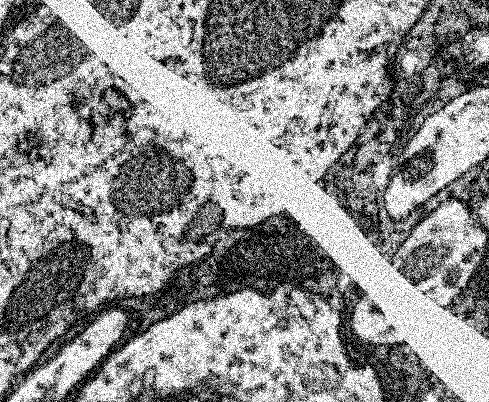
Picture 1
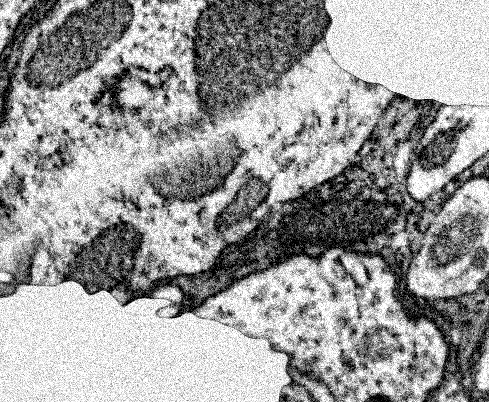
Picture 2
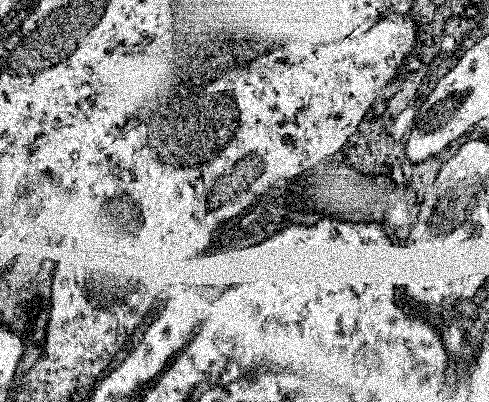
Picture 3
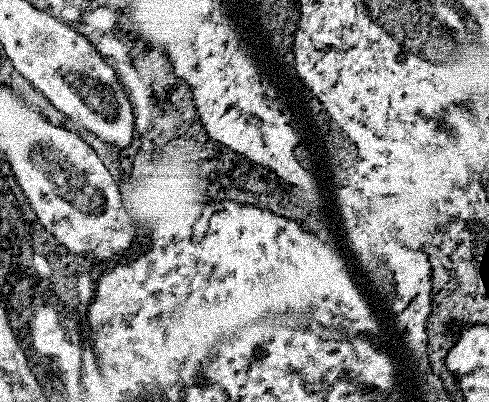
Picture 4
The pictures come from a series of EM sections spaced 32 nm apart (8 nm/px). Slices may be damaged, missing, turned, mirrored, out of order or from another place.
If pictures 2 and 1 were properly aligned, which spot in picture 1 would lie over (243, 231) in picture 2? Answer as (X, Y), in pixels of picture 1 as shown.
(197, 254)

